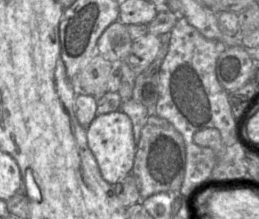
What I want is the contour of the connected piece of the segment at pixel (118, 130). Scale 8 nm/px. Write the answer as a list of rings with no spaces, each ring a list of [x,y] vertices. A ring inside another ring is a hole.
[[[117,110],[97,115],[86,130],[89,149],[93,153],[105,181],[115,185],[132,173],[137,145],[133,137],[132,122],[127,114]]]

